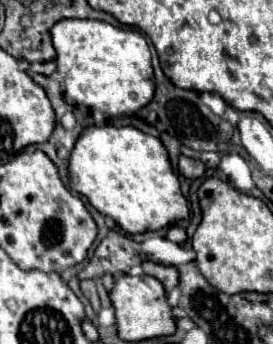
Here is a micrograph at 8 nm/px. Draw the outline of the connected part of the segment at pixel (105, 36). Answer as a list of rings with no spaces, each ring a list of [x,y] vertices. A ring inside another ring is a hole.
[[[62,19],[50,33],[58,53],[58,71],[66,75],[64,95],[70,103],[80,103],[108,115],[126,115],[140,111],[152,101],[156,77],[150,63],[150,47],[142,33],[90,19]]]

